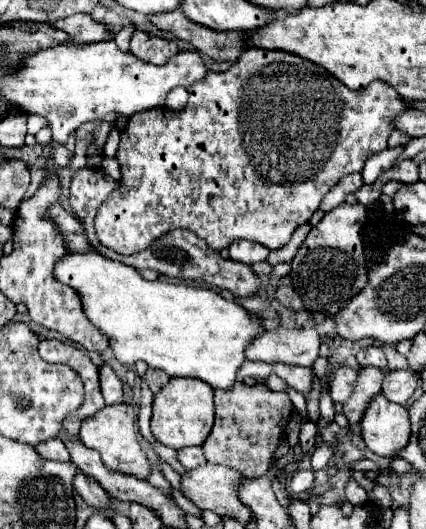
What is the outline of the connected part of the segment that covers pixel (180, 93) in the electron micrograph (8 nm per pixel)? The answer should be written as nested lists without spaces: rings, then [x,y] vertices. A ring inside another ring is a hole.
[[[174,88],[174,92],[168,94],[166,98],[166,106],[172,108],[174,112],[180,112],[180,108],[186,106],[186,102],[188,102],[188,92],[184,88]]]

